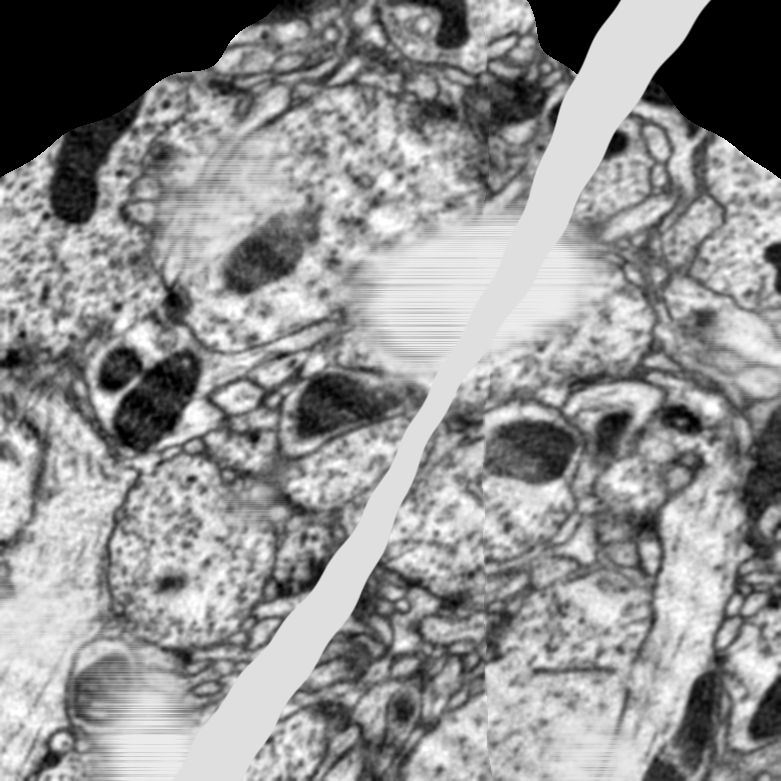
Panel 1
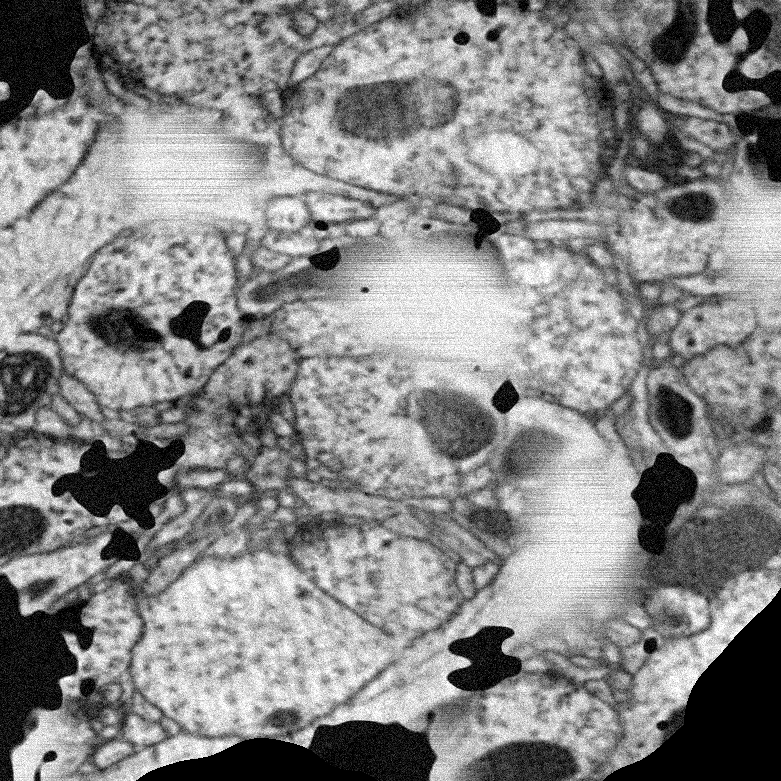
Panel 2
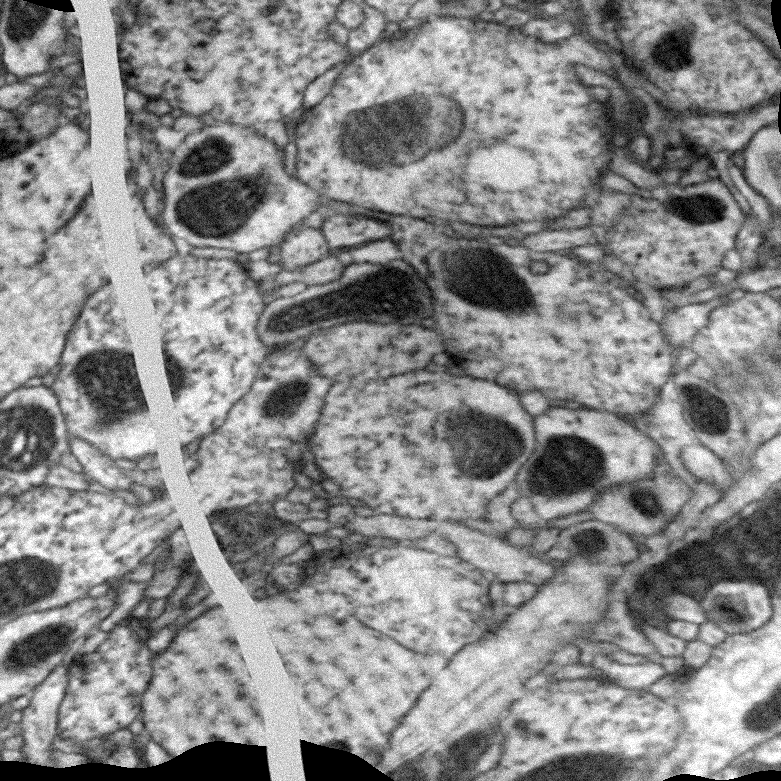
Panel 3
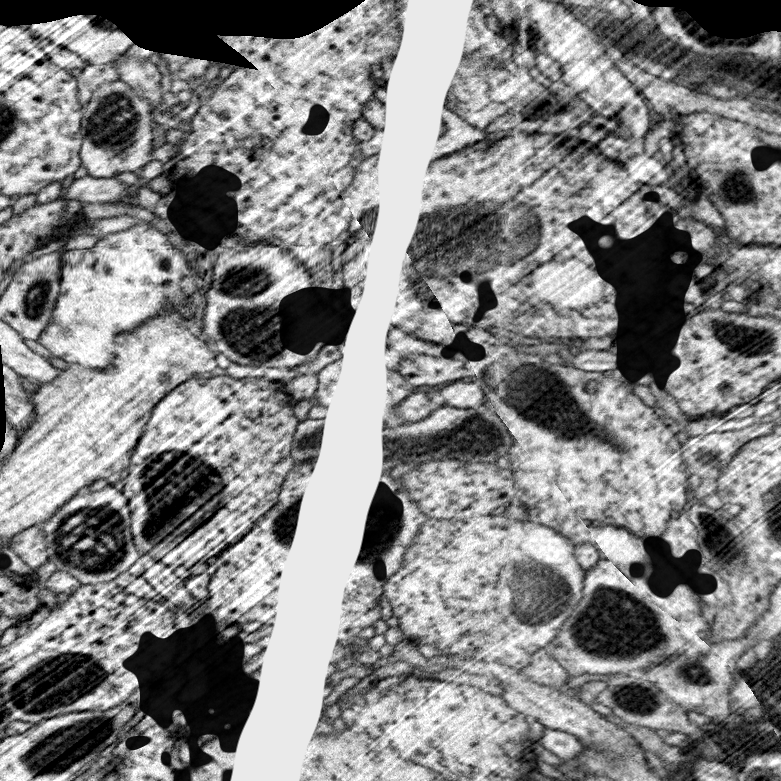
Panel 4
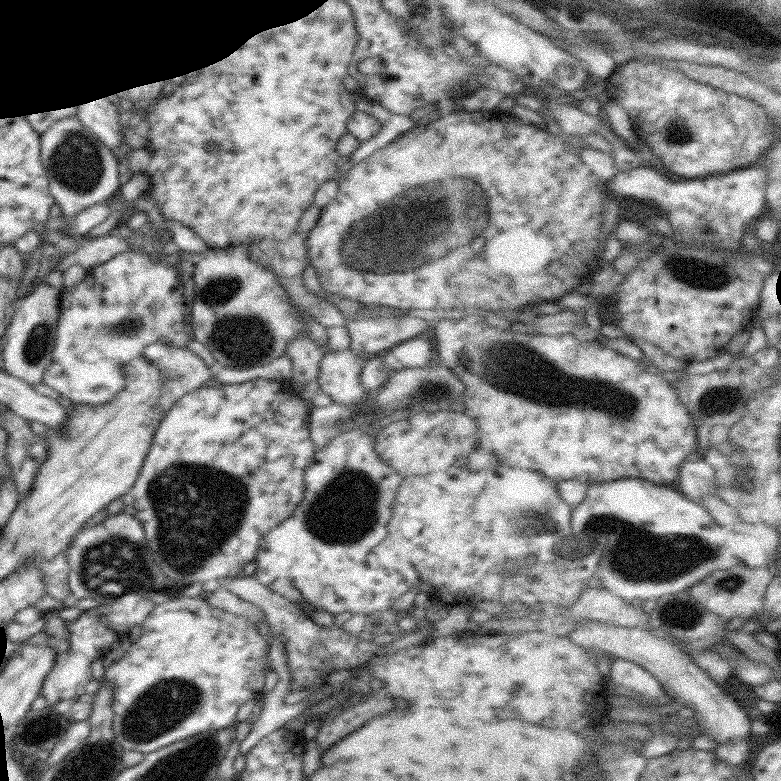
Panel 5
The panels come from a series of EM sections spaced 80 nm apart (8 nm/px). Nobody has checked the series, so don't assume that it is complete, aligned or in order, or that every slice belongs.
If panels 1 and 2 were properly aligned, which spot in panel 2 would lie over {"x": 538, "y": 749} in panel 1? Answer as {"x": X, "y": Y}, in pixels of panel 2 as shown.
{"x": 283, "y": 651}

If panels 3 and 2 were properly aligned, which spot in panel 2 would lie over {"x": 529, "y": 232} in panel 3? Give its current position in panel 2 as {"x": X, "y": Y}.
{"x": 516, "y": 219}

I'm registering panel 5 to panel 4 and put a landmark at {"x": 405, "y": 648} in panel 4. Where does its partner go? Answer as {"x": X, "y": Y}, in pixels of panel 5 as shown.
{"x": 452, "y": 607}

